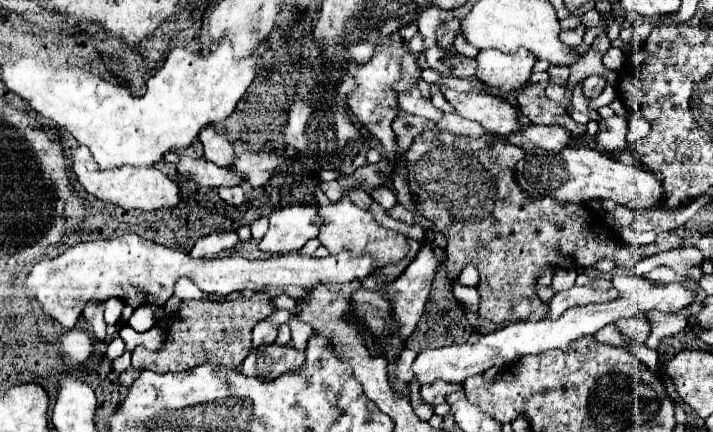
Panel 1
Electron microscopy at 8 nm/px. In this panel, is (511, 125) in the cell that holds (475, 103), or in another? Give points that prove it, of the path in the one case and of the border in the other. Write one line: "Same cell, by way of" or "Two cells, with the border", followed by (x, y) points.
Same cell, by way of (491, 112)

